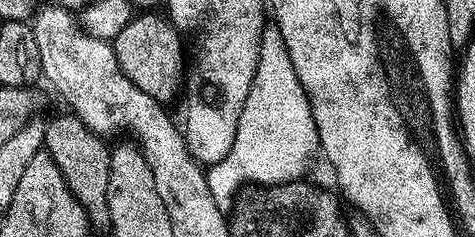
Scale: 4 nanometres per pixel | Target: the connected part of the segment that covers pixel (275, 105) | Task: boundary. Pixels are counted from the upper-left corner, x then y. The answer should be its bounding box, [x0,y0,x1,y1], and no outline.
[206,31,320,202]

